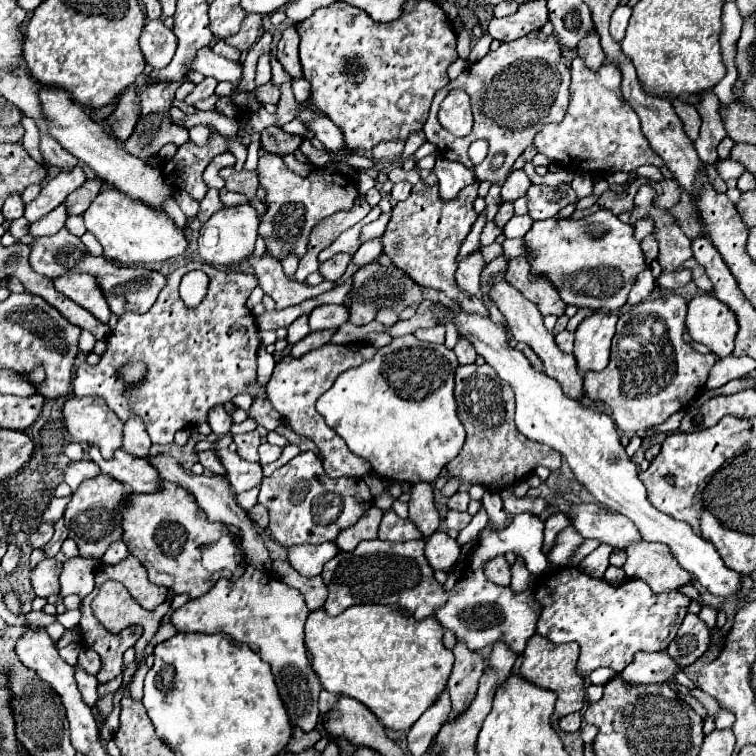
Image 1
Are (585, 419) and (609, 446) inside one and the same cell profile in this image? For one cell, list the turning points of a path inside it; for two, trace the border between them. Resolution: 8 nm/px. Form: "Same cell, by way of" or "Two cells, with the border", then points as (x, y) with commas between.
Same cell, by way of (600, 430)

